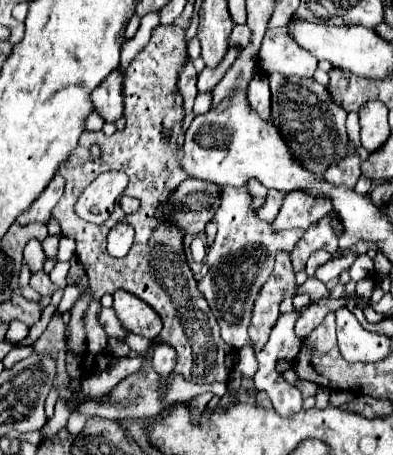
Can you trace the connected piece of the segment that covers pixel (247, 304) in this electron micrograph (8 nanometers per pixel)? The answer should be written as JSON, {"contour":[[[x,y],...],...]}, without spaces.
{"contour":[[[223,187],[221,207],[215,215],[215,221],[219,227],[217,239],[205,259],[209,263],[209,271],[199,281],[199,289],[209,301],[209,307],[221,327],[223,341],[235,349],[241,349],[249,343],[247,329],[251,323],[253,303],[263,287],[263,281],[271,277],[275,255],[279,251],[287,251],[287,253],[293,251],[295,243],[303,235],[303,231],[299,229],[273,233],[271,223],[257,219],[249,203],[251,203],[251,197],[247,193],[247,187]]]}

